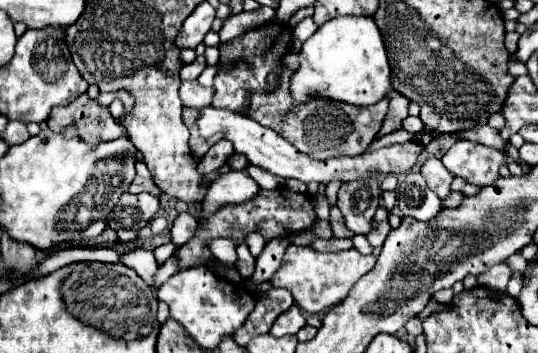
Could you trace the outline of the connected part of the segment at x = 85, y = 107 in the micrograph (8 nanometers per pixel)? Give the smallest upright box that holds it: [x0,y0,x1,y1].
[48,93,124,145]

